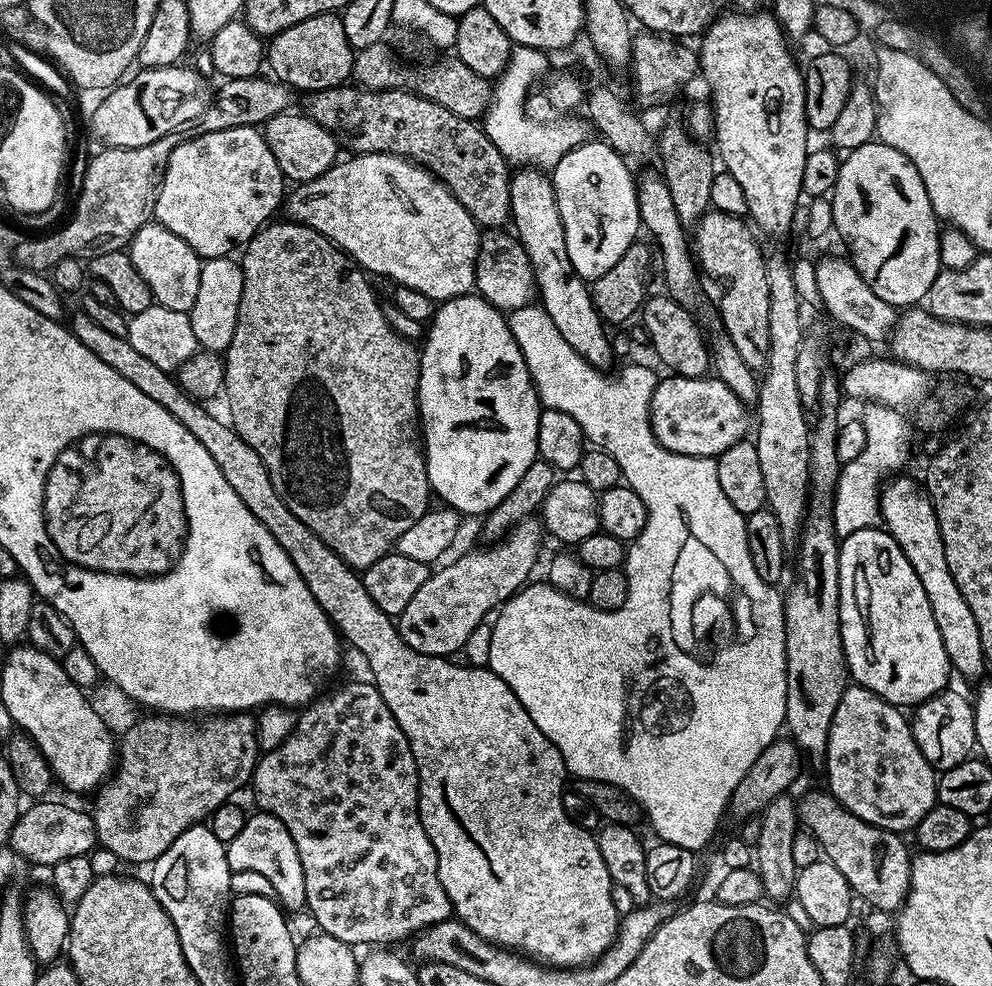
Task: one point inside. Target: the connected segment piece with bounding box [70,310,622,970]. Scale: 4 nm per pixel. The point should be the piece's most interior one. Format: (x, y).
(518, 871)

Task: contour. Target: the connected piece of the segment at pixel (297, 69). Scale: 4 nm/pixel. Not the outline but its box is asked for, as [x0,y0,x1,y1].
[266,12,354,94]

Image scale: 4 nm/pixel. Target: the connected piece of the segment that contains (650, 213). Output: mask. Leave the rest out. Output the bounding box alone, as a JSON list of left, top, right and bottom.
[636,175,760,405]

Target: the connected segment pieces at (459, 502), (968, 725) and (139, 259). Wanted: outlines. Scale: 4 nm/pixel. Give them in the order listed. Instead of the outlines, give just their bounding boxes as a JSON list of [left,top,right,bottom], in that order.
[[420,294,542,517],[910,690,976,773],[128,222,202,313]]

